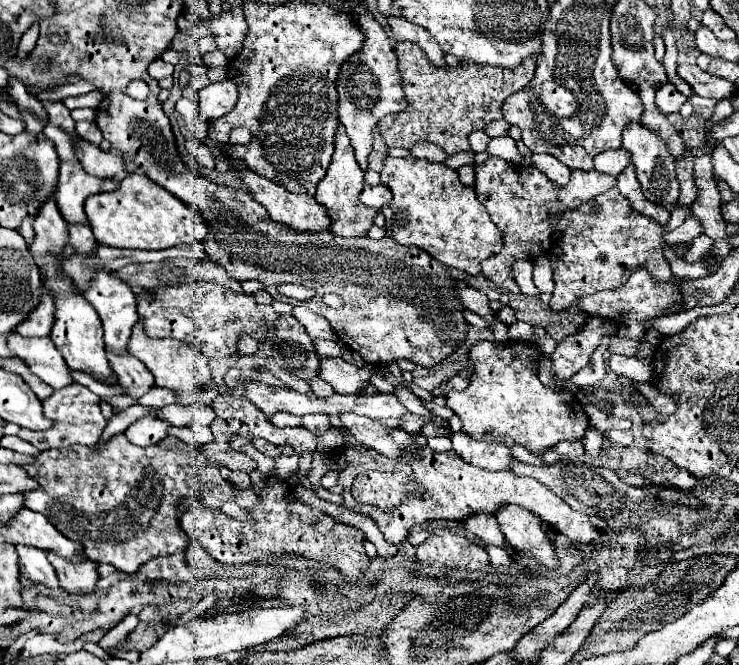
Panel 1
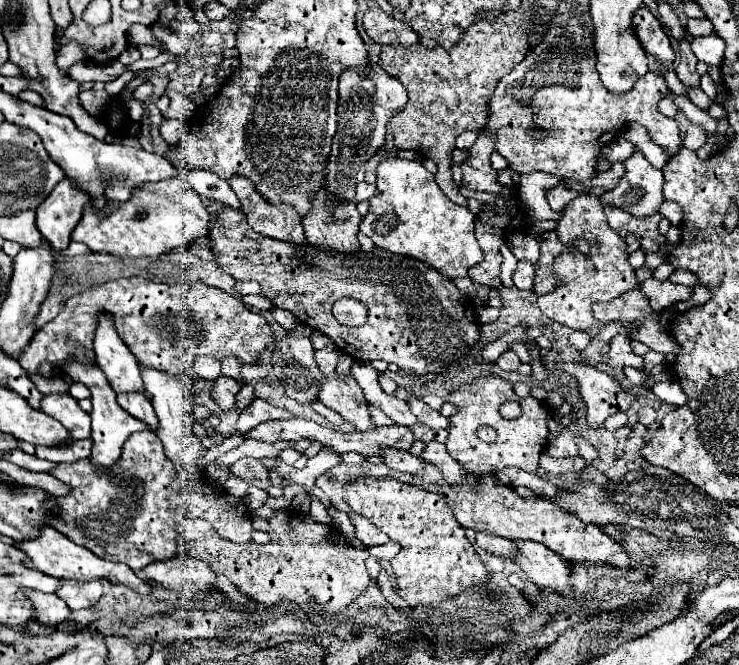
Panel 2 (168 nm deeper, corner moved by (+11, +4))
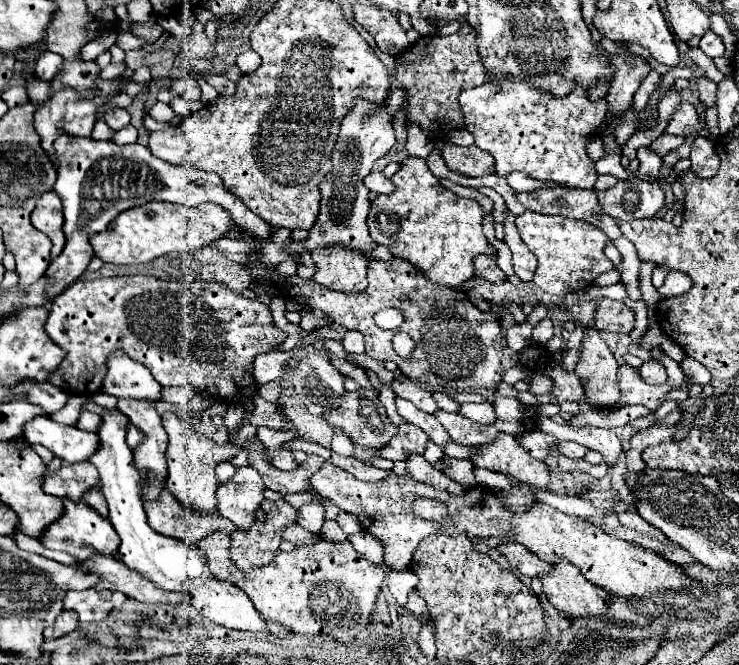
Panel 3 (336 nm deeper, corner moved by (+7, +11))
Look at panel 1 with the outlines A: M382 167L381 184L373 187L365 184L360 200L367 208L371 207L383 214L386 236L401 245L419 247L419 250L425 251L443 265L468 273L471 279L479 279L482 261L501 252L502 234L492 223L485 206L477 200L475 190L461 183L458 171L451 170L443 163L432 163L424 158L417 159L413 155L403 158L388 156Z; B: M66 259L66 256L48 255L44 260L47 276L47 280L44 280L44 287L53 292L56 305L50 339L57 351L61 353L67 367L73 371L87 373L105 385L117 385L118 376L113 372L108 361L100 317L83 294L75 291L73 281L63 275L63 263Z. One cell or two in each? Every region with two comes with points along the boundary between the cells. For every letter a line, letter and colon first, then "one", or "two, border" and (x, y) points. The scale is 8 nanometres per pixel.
A: two, border (381, 184), (384, 184), (390, 190), (391, 199), (380, 210)
B: one

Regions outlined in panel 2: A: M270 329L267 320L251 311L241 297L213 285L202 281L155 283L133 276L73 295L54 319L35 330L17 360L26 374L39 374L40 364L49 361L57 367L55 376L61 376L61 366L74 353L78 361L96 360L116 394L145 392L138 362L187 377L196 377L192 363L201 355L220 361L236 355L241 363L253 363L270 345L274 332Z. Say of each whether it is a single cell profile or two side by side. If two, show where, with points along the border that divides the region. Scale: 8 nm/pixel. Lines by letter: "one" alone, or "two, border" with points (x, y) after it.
A: two, border (94, 358), (92, 339), (96, 316), (104, 311), (111, 316), (117, 334), (137, 362)

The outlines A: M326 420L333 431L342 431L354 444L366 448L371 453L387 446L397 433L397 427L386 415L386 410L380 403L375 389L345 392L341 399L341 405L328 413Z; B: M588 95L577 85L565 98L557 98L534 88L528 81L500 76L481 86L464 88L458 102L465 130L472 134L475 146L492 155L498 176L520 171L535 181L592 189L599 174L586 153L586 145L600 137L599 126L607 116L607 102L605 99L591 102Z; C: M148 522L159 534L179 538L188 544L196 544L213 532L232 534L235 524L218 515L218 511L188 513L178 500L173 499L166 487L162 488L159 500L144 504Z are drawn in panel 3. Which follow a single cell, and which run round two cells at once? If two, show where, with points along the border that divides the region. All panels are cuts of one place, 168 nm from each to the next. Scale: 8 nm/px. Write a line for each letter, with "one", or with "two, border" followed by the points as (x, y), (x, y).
A: one
B: one
C: one

